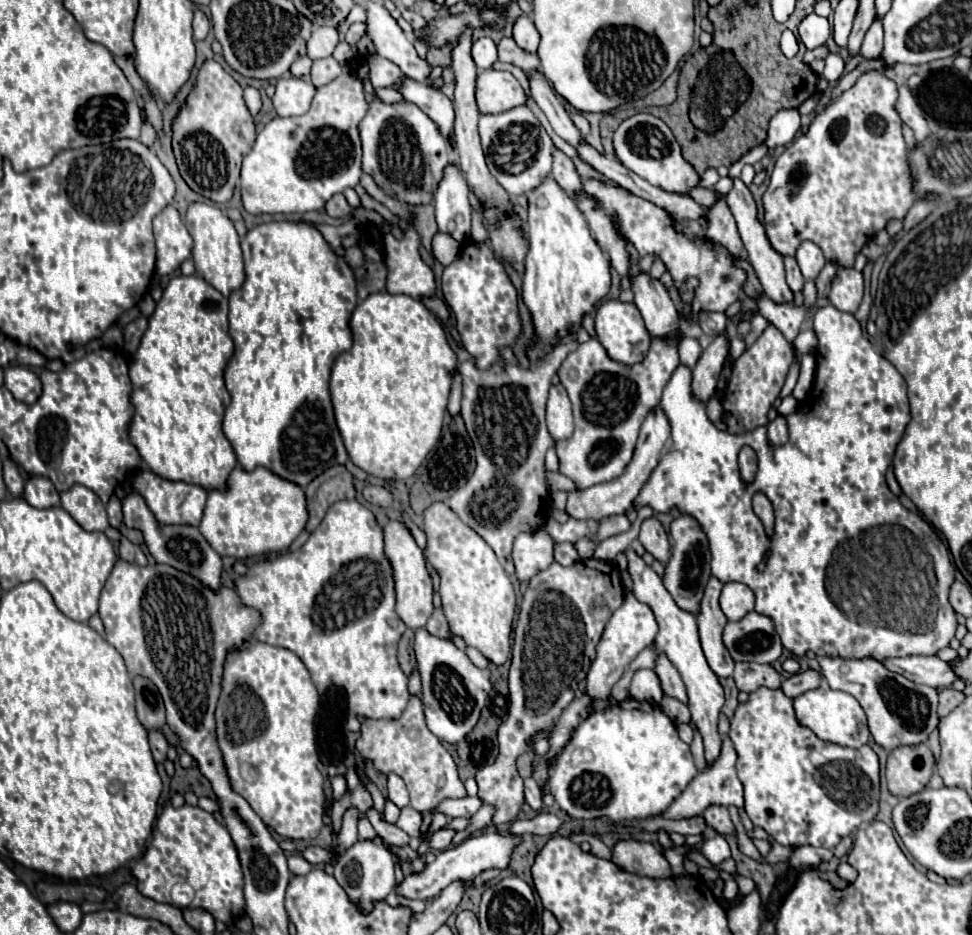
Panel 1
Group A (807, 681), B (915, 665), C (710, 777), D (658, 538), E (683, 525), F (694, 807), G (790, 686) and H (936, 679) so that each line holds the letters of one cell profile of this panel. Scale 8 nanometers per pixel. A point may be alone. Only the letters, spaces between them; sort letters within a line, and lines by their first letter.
A G
B H
C F
D
E

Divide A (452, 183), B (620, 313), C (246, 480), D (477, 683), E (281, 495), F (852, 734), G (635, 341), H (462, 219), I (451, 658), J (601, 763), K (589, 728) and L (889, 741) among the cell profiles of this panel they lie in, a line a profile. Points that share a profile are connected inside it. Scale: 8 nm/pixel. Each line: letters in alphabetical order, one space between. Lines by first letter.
A H
B G
C E
D I
F
J K
L

